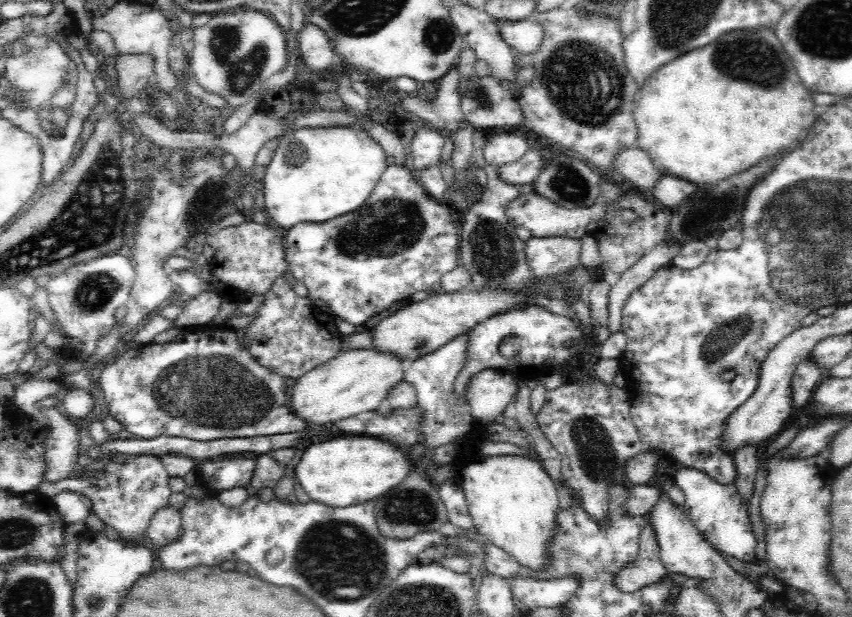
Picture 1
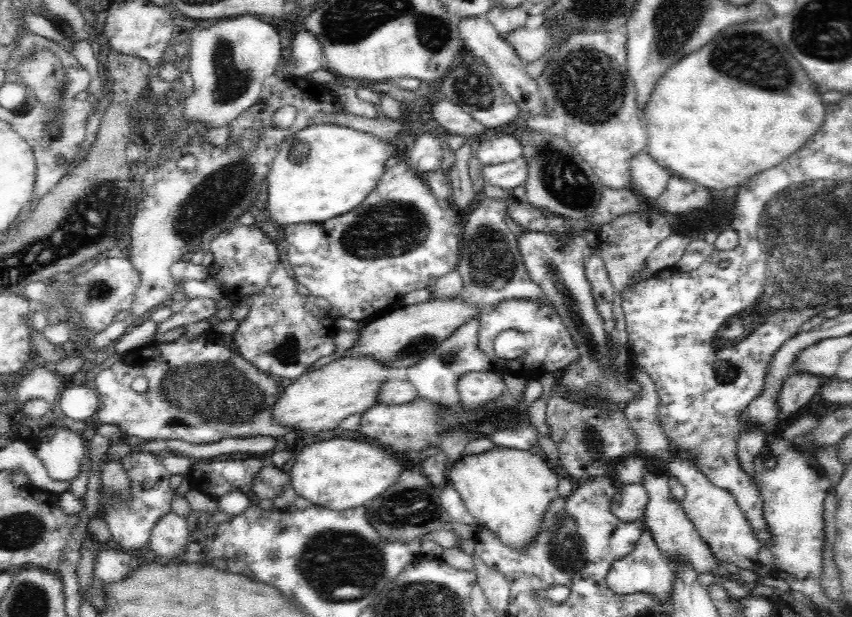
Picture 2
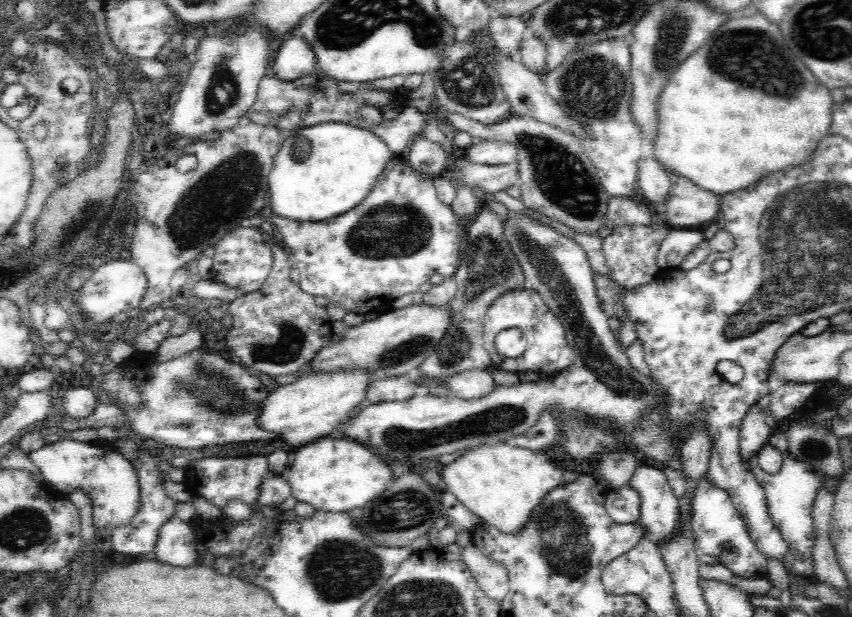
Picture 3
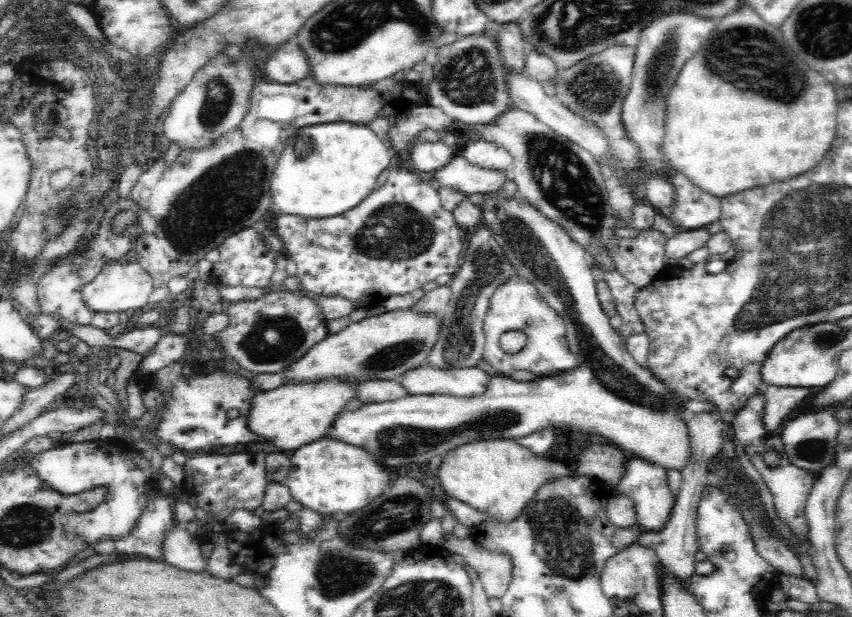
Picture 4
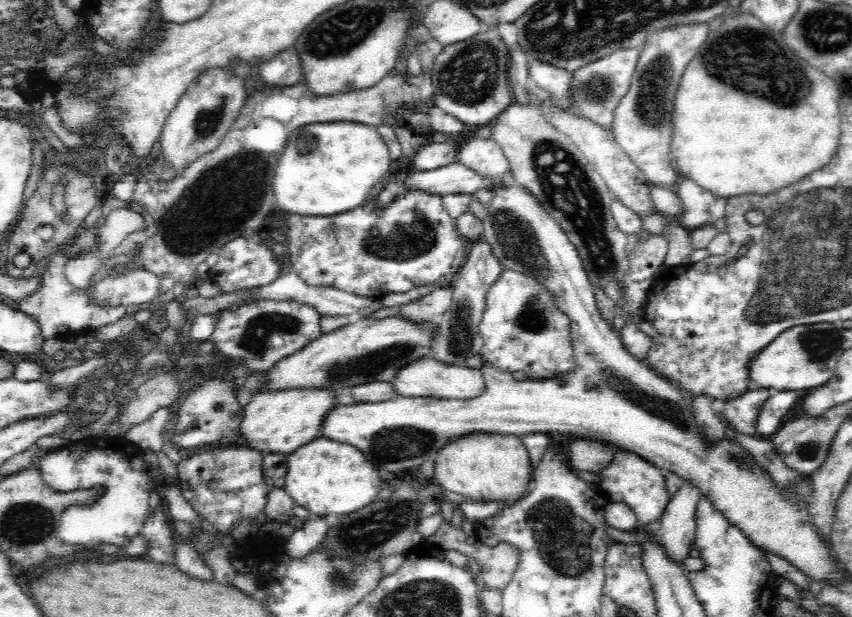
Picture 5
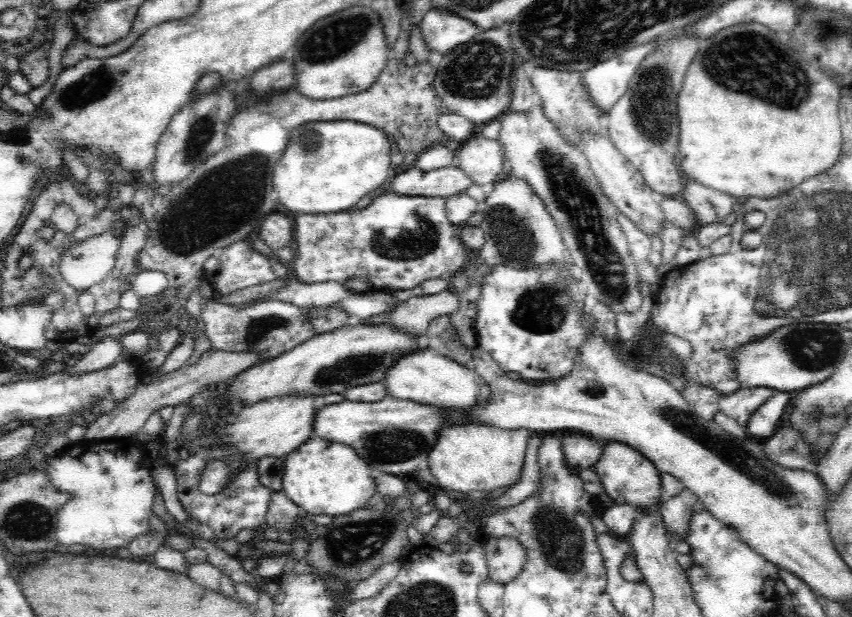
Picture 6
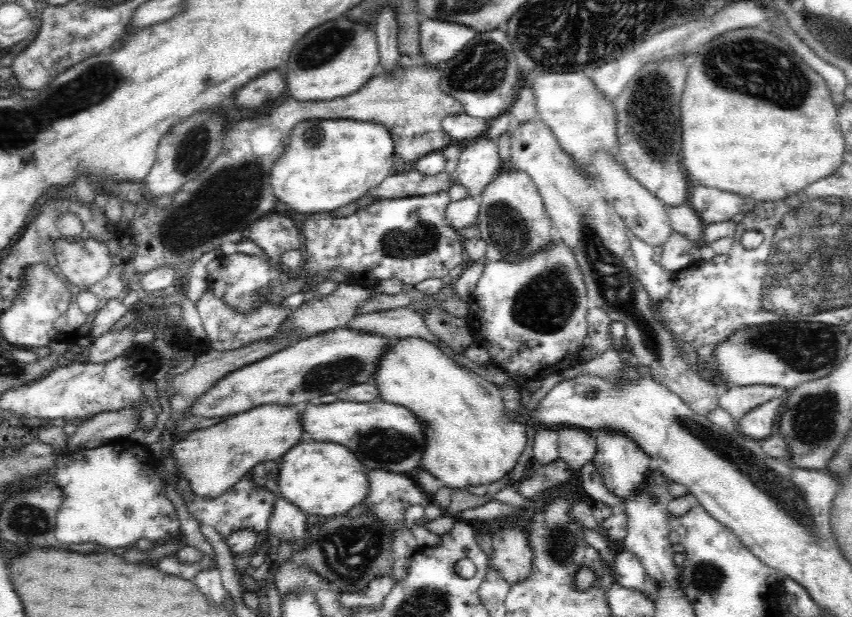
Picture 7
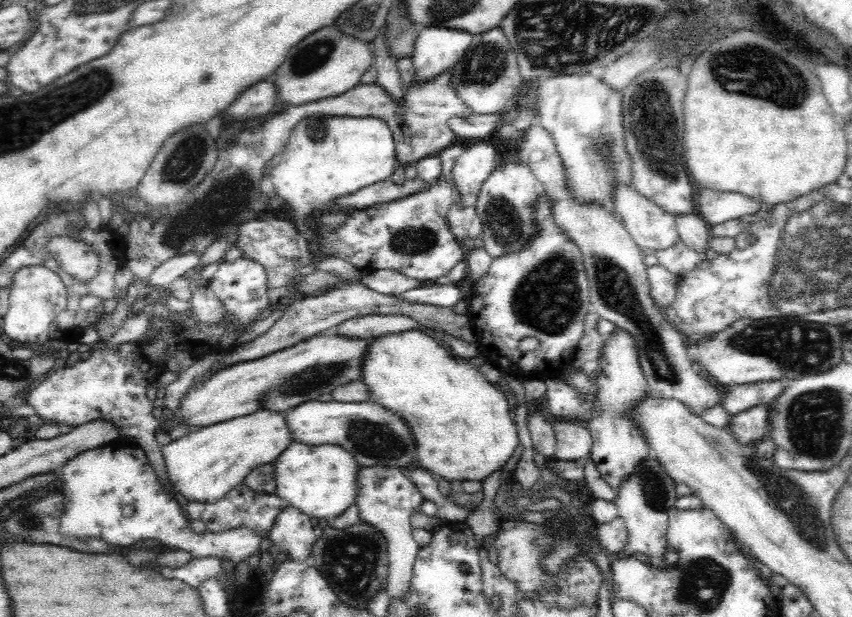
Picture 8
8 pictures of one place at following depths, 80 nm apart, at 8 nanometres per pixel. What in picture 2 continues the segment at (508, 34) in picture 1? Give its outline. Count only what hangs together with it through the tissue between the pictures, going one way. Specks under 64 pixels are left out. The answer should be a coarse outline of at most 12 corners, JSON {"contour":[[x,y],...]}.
{"contour":[[542,25],[522,27],[507,42],[524,64],[545,56],[550,36]]}

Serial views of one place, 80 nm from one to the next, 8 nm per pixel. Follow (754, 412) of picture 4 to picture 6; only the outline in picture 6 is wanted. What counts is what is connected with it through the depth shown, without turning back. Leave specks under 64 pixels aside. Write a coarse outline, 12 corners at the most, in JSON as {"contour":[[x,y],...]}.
{"contour":[[738,388],[721,396],[719,410],[745,428],[776,391]]}

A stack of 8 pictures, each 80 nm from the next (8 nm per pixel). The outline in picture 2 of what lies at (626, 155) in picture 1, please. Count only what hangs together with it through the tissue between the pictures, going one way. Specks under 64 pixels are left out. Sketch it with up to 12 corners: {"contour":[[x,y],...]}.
{"contour":[[649,154],[630,162],[634,191],[657,199],[672,174]]}

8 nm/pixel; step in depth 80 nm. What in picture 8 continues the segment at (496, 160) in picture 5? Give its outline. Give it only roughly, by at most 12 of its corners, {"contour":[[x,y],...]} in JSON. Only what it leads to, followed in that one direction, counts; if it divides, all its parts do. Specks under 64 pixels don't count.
{"contour":[[480,141],[455,160],[461,210],[475,207],[496,166],[498,145]]}

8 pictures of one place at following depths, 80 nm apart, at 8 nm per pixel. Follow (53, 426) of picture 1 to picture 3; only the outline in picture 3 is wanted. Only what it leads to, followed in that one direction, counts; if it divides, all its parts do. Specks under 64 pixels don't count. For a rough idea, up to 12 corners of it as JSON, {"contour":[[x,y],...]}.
{"contour":[[66,440],[27,455],[51,489],[91,499],[95,531],[125,527],[140,481],[113,446]]}

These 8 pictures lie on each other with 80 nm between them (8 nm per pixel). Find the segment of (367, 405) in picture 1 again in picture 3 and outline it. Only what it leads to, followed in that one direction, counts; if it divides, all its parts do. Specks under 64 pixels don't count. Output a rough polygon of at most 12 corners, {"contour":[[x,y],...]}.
{"contour":[[368,371],[296,377],[262,400],[259,428],[296,447],[364,405]]}

